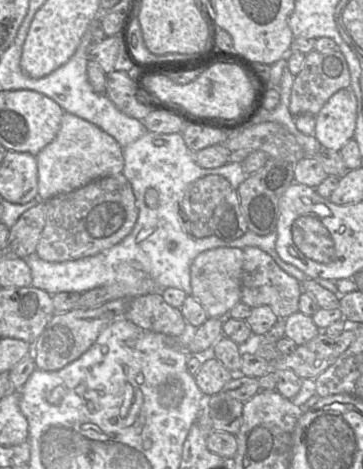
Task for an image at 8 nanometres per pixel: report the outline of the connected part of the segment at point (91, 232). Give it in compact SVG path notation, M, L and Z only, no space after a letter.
M123 173L96 179L45 202L45 225L35 254L47 262L74 261L96 255L129 235L137 217L132 186Z

